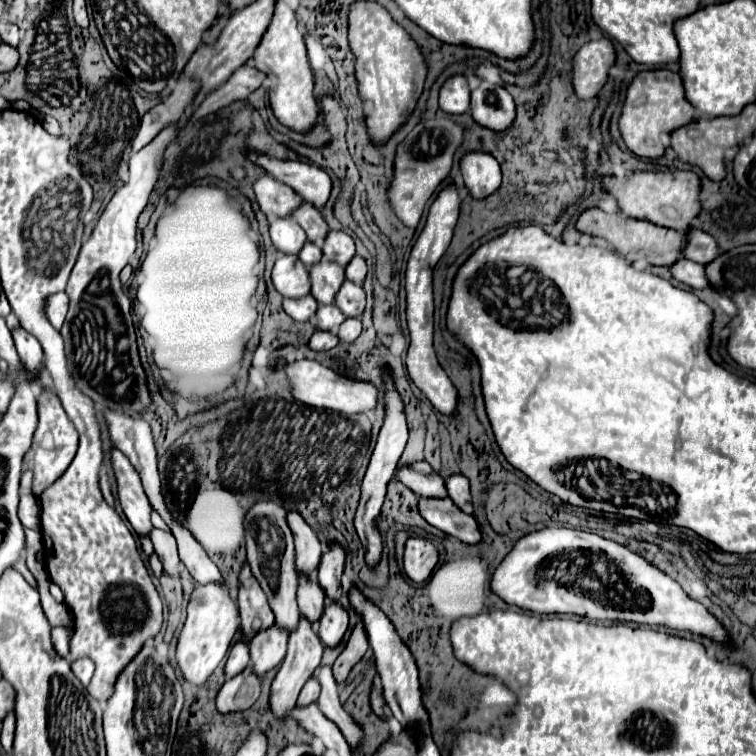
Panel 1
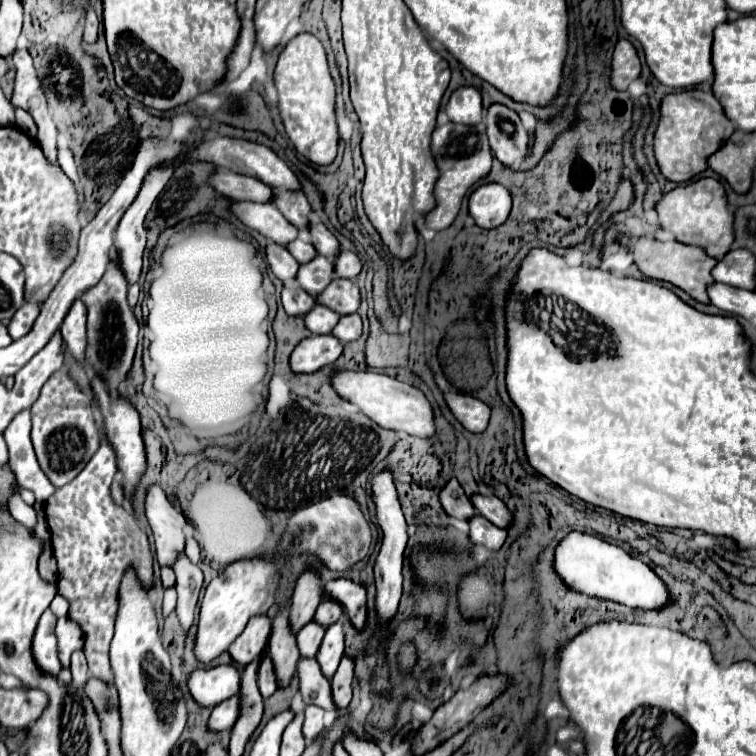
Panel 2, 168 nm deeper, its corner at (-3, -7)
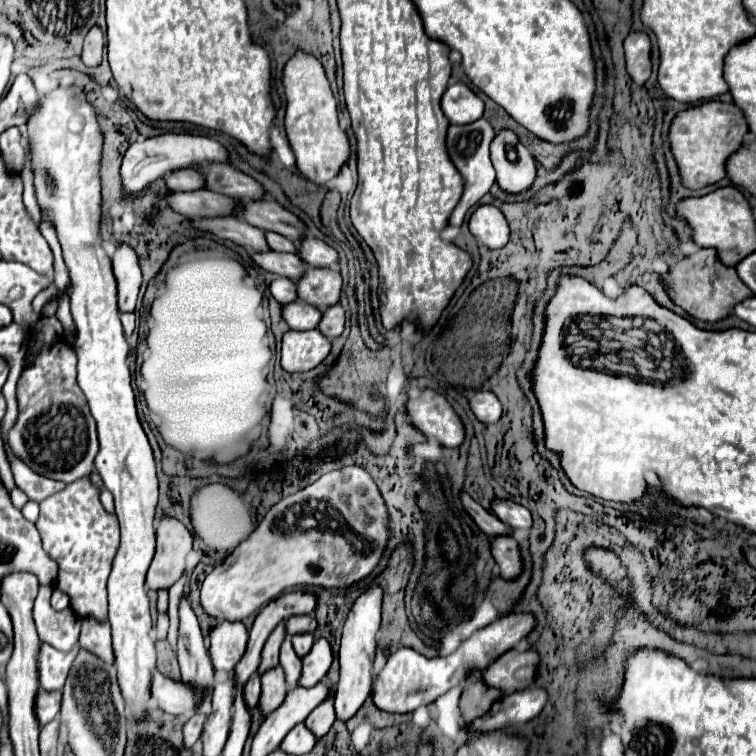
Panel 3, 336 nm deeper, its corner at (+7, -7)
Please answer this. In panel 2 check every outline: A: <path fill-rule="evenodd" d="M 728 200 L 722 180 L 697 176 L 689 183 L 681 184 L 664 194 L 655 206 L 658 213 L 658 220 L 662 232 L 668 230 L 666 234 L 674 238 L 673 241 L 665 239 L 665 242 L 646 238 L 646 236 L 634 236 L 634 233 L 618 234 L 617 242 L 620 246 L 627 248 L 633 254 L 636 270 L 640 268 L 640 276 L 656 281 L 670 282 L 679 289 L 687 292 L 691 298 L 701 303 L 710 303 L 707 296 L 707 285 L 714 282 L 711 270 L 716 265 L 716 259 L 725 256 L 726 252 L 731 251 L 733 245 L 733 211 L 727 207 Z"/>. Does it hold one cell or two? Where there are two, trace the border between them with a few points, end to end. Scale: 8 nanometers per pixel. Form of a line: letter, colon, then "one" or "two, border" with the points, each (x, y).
A: two, border (674, 240), (689, 245), (696, 245), (715, 259)

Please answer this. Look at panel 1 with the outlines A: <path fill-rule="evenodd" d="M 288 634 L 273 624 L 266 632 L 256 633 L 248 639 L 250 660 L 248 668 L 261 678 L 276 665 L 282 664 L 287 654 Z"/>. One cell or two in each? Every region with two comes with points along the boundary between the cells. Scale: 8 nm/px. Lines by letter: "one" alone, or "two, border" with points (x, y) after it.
A: one

